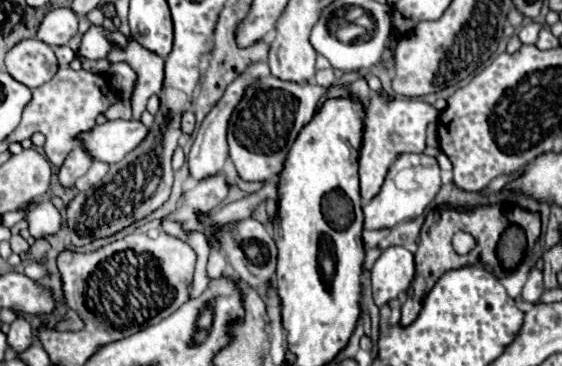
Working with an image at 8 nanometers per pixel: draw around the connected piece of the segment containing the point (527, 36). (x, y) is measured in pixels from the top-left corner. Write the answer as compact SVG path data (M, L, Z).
M526 23L522 29L518 29L518 37L522 43L536 43L538 33L544 25L542 23Z

